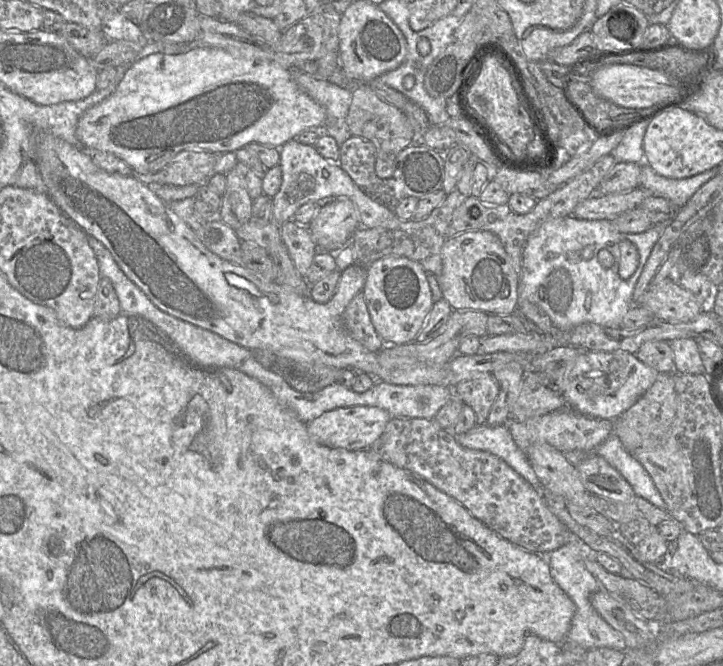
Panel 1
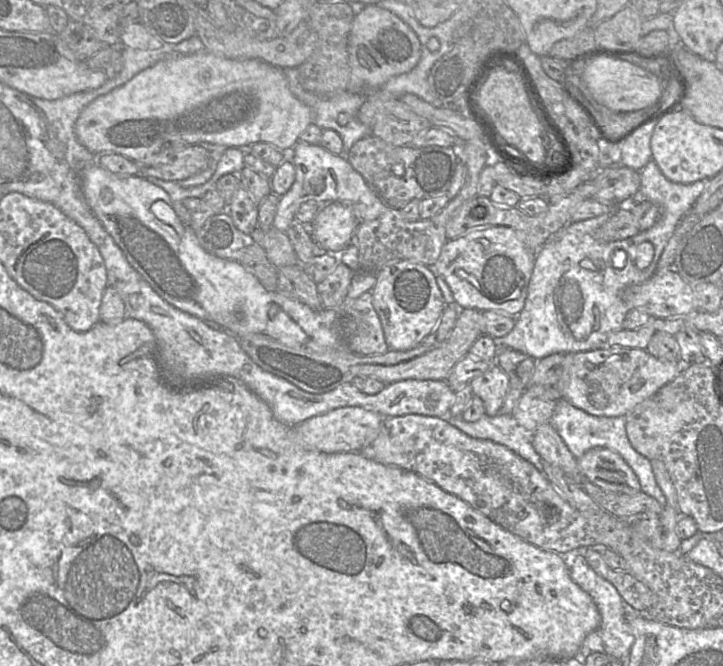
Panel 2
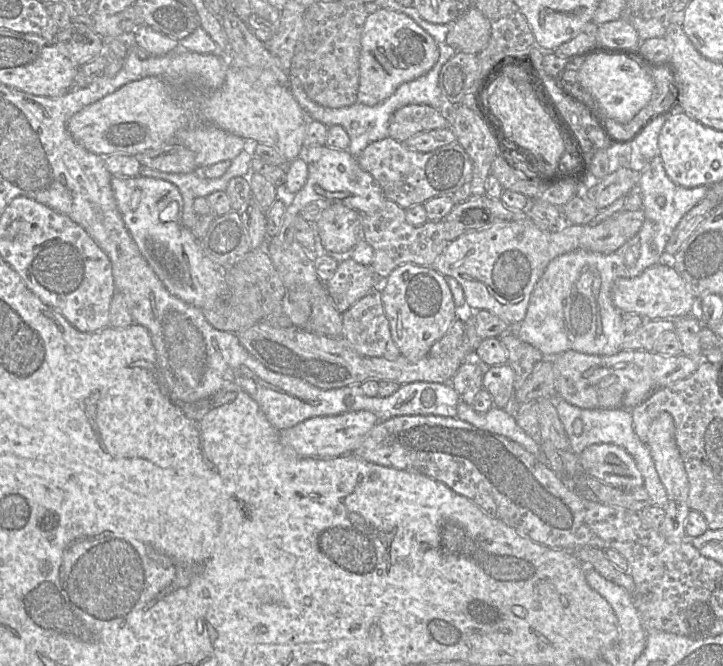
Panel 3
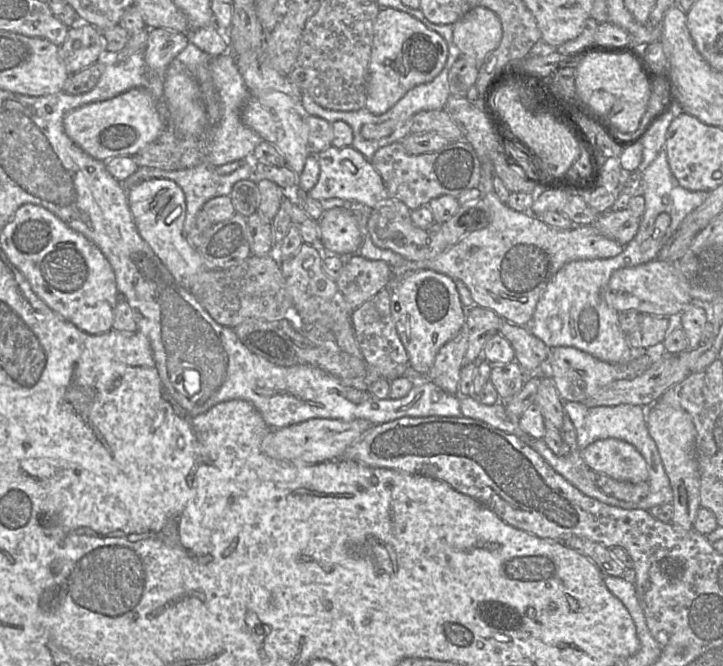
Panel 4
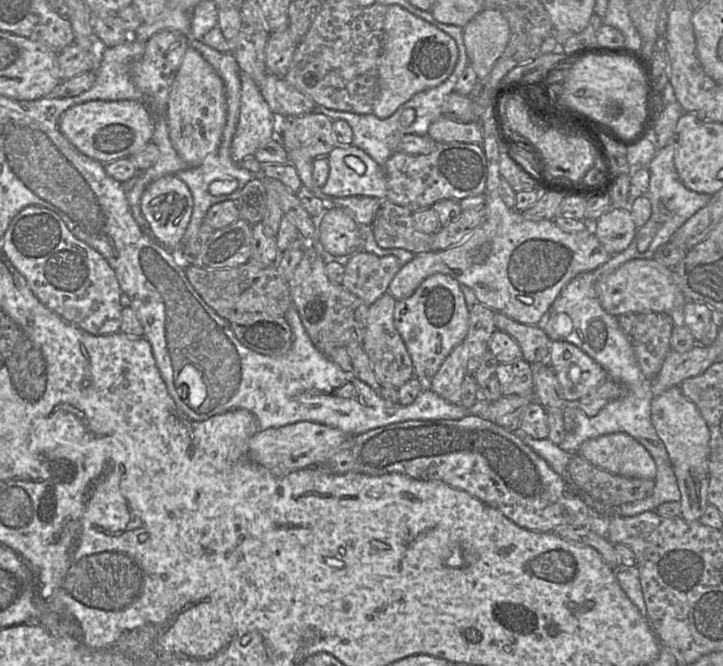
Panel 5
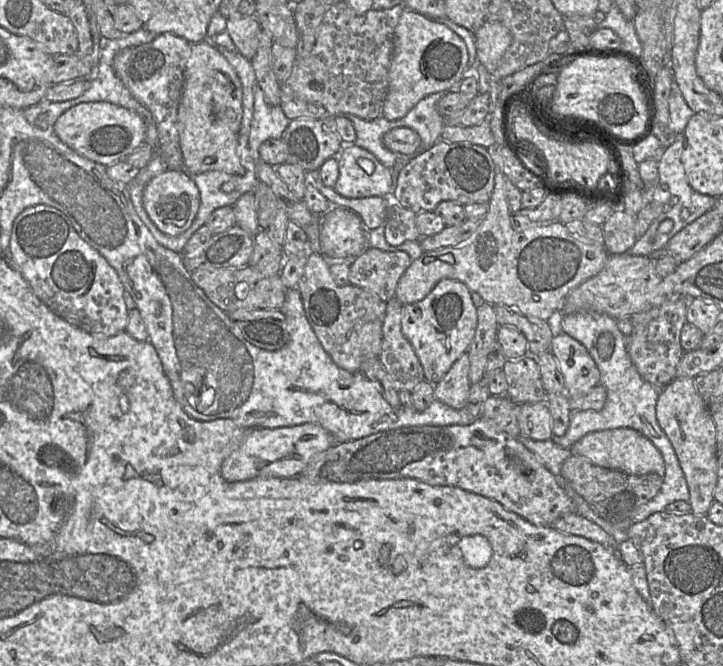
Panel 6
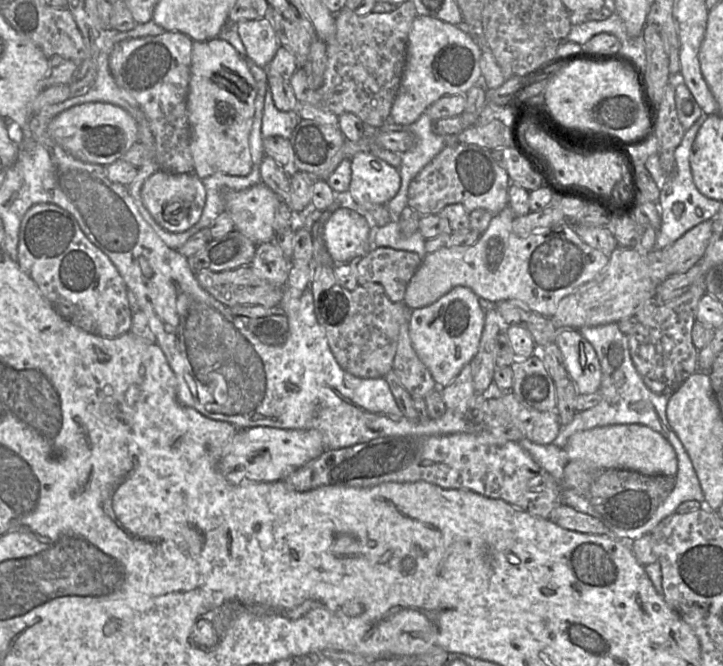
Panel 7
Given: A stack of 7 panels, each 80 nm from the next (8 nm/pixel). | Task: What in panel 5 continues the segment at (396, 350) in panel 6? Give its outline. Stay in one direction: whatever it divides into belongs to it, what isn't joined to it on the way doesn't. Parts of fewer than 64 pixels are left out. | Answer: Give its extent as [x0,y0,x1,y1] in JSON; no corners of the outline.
[362,292,415,389]

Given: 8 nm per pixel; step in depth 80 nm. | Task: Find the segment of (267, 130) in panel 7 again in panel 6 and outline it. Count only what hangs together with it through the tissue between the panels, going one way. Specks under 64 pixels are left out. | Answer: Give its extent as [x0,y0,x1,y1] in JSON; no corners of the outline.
[248,89,290,160]

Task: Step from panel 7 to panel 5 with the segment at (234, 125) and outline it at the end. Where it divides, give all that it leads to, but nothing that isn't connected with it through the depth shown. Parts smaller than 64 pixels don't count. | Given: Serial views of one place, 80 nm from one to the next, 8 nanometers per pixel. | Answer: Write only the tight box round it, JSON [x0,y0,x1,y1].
[166,46,227,168]

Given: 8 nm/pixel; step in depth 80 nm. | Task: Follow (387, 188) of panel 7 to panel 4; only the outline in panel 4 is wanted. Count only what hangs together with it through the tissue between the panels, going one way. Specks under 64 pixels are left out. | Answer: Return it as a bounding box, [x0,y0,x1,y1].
[307,146,388,208]

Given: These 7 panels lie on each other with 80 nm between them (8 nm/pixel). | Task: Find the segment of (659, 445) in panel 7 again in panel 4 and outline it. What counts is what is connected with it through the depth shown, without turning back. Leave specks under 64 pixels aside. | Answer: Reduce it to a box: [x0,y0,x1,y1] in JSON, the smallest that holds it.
[580,438,648,484]

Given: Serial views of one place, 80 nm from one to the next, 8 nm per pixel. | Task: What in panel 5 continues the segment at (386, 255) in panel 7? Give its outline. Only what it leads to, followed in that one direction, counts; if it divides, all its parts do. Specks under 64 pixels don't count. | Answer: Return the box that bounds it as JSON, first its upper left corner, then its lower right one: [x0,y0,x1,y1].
[341,251,402,306]

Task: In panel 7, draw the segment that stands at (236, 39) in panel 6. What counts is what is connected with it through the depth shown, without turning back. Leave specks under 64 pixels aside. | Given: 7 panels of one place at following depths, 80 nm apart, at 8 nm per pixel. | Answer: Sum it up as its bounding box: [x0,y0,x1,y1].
[235,18,281,69]

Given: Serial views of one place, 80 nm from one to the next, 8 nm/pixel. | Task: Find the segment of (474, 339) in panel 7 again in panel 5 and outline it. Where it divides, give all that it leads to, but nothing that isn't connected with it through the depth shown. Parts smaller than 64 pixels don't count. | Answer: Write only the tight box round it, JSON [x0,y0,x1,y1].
[393,274,469,387]

